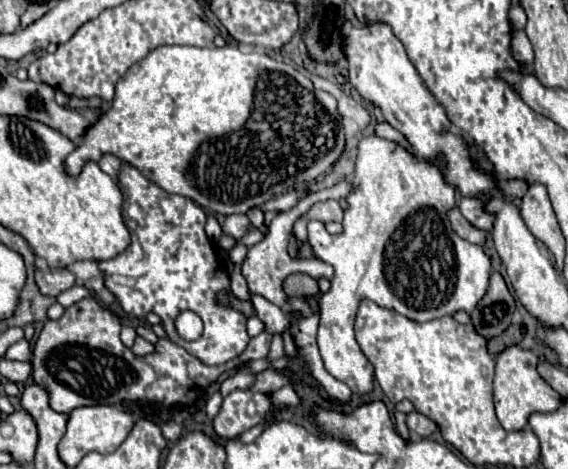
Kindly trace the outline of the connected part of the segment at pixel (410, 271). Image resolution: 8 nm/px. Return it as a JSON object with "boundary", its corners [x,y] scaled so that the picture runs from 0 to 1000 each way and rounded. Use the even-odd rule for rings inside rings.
{"boundary":[[[658,286],[634,299],[627,367],[620,405],[613,414],[613,456],[602,469],[602,499],[577,499],[560,469],[542,473],[542,520],[556,554],[567,554],[588,571],[585,610],[574,627],[560,631],[560,738],[574,789],[599,814],[613,819],[620,836],[641,840],[655,827],[658,785],[637,755],[630,729],[623,729],[623,674],[634,635],[658,640],[673,657],[690,657],[715,678],[750,687],[799,670],[806,661],[831,665],[859,618],[859,593],[866,580],[856,537],[813,512],[789,473],[789,448],[803,439],[803,405],[782,380],[785,341],[746,345],[711,311],[665,294]]]}

